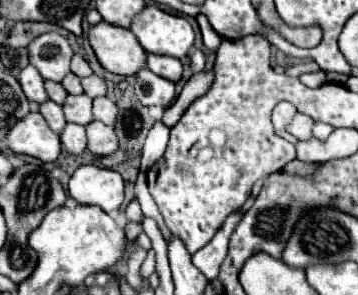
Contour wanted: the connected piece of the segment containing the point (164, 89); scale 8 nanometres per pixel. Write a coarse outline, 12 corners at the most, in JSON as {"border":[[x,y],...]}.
{"border":[[148,68],[136,74],[134,92],[144,106],[166,108],[174,84]]}

